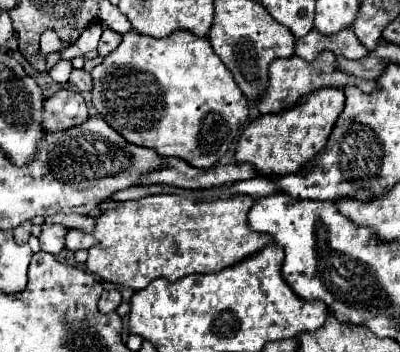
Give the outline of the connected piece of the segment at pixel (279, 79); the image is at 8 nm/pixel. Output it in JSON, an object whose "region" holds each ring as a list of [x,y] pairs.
{"region":[[[321,53],[315,61],[307,63],[299,57],[287,57],[287,59],[273,59],[271,65],[269,65],[269,83],[267,83],[267,91],[263,93],[261,99],[255,101],[255,105],[259,107],[261,113],[277,113],[285,107],[291,107],[299,97],[319,89],[319,87],[337,87],[337,89],[343,89],[345,85],[355,85],[359,87],[361,91],[365,93],[371,93],[375,89],[375,83],[373,81],[367,81],[367,79],[359,79],[359,77],[351,77],[343,71],[339,71],[335,67],[335,55],[333,53]]]}

